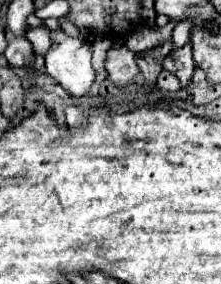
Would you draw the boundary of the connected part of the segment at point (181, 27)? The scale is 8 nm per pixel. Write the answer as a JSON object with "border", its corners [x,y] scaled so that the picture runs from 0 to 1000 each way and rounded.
{"border":[[[855,74],[801,81],[801,95],[783,102],[783,173],[819,173],[855,144],[855,109],[864,109]]]}

